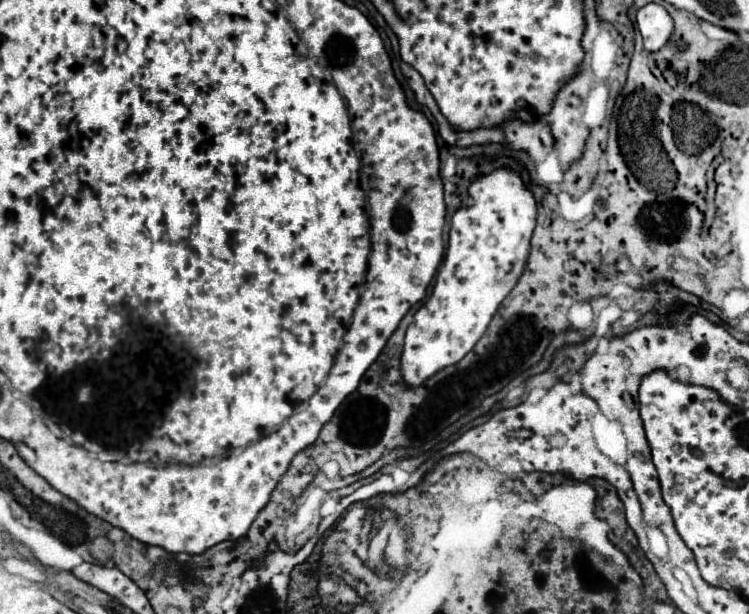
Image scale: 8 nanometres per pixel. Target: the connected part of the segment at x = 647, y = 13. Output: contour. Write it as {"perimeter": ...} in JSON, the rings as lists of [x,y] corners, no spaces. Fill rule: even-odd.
{"perimeter":[[[649,2],[637,10],[635,24],[643,36],[645,50],[655,52],[665,46],[673,34],[673,18],[661,4]]]}

